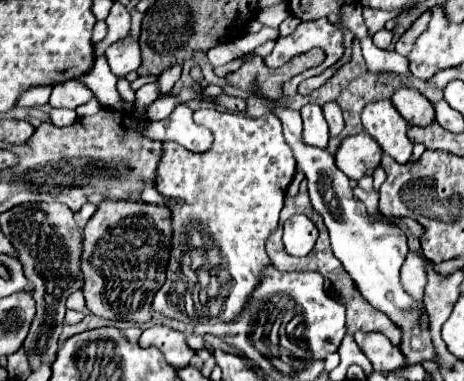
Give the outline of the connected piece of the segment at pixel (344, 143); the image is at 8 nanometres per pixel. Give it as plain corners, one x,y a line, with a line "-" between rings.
361,132
341,140
335,152
335,164
347,178
359,180
363,176
373,174
373,170
381,162
381,154
383,150
379,148
379,144
375,144
371,136

